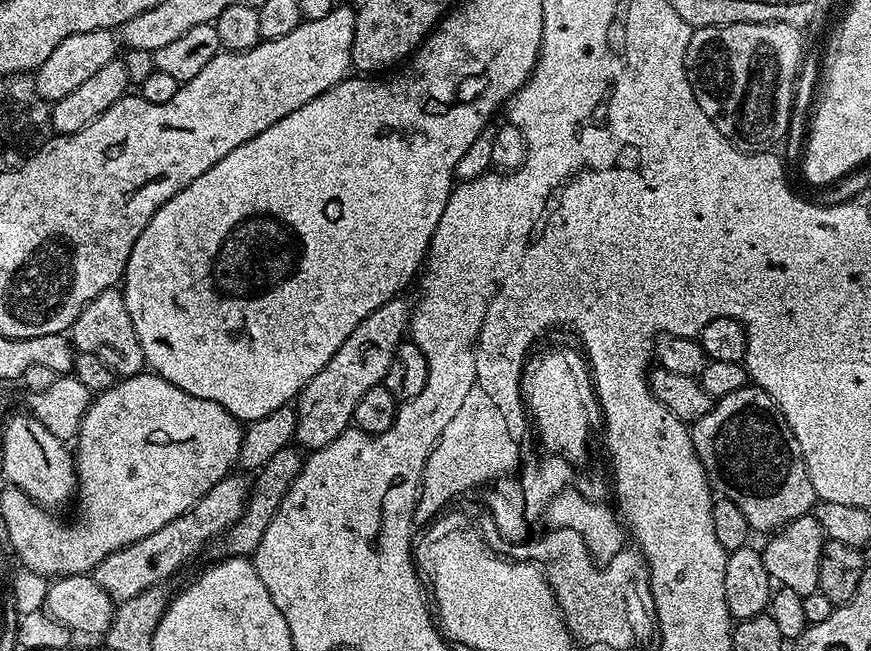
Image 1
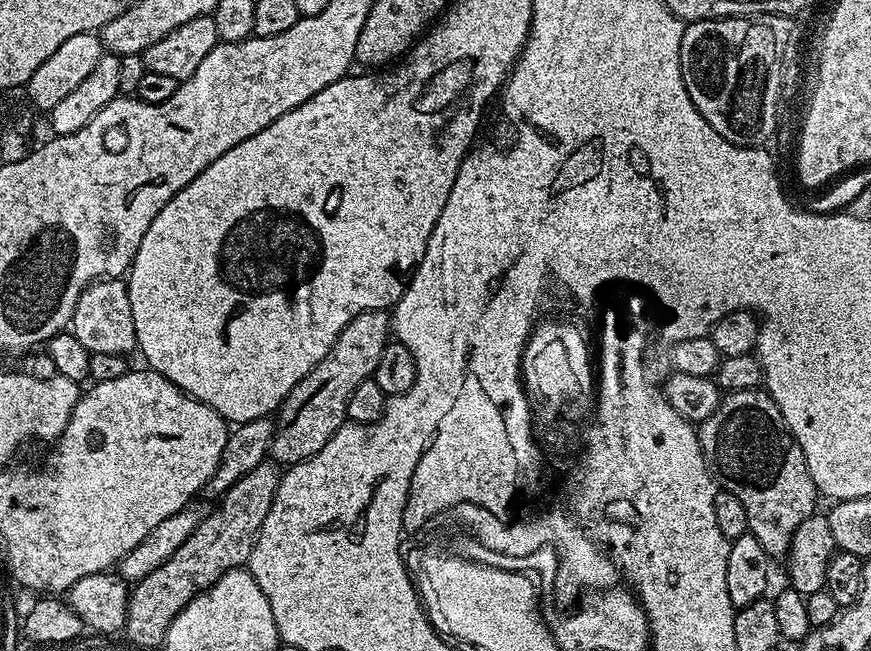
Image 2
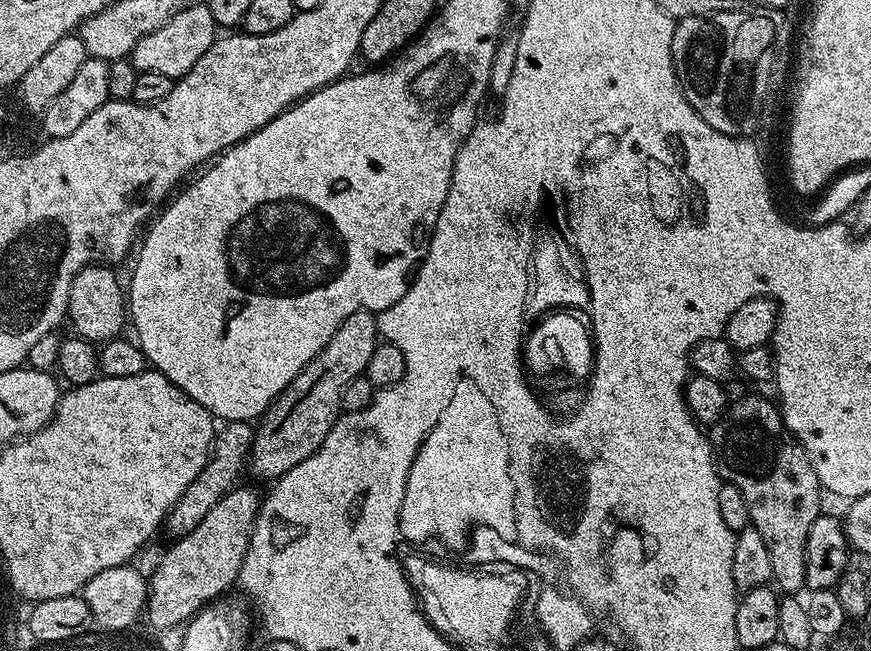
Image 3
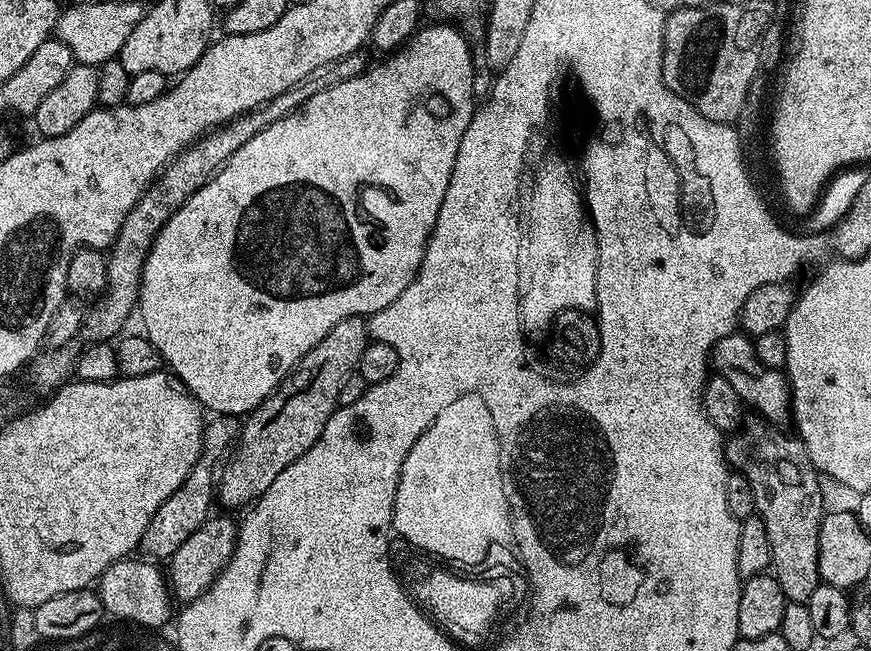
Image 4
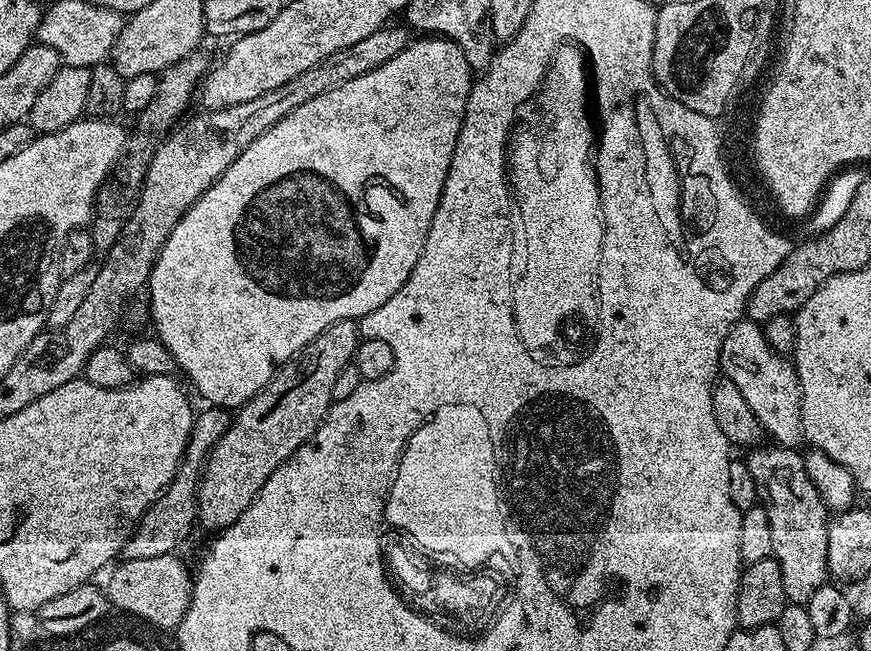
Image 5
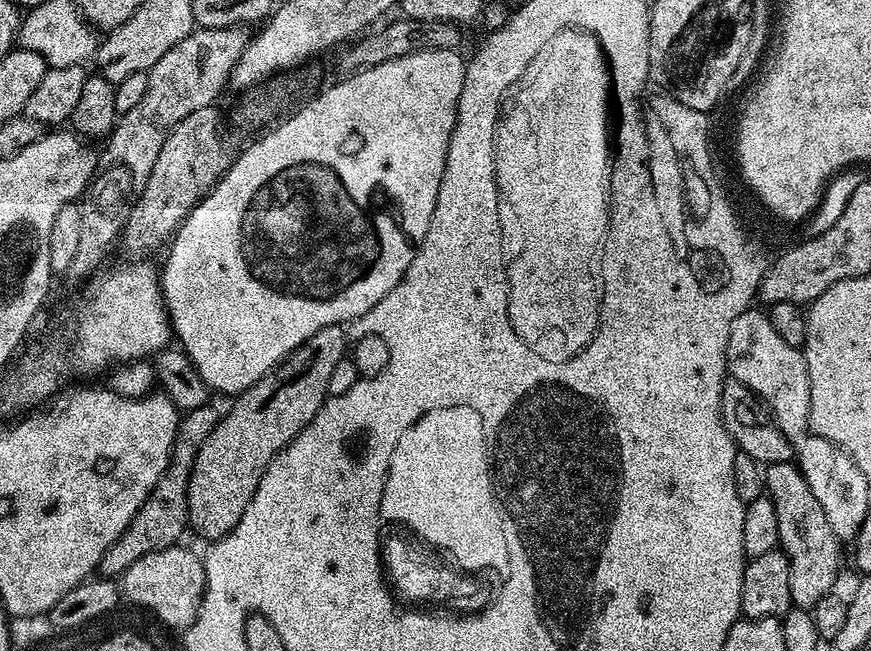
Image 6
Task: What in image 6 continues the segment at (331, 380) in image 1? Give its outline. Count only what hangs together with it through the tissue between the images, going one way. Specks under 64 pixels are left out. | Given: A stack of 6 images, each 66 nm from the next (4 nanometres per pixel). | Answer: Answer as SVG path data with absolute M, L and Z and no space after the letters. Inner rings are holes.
M341 325L318 330L318 334L311 336L302 347L296 348L280 361L268 375L231 401L232 409L217 419L214 430L206 442L202 442L202 450L198 450L198 458L194 458L188 483L188 523L191 531L196 531L198 535L205 536L205 541L211 542L221 540L234 530L234 526L238 526L238 518L242 518L246 506L250 506L250 498L254 498L254 490L258 490L258 482L262 482L266 466L307 426L328 399L330 373L346 356L344 340L346 332Z

